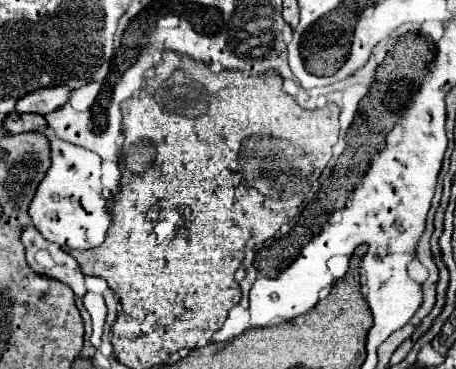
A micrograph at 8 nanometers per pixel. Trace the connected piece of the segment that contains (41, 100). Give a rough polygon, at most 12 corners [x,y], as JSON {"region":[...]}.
{"region":[[46,86],[16,102],[16,112],[45,116],[64,106],[72,90]]}

